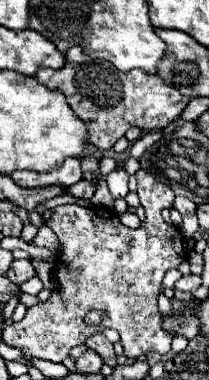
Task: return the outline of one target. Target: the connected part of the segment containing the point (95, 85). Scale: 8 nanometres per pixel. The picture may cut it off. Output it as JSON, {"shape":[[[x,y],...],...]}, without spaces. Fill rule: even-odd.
{"shape":[[[73,45],[65,53],[65,57],[65,67],[57,71],[39,69],[35,77],[39,77],[41,83],[47,83],[47,87],[65,93],[71,109],[89,127],[91,143],[99,149],[111,149],[117,139],[121,139],[131,127],[141,127],[147,131],[165,129],[181,115],[181,111],[189,103],[187,97],[183,97],[175,87],[167,85],[161,77],[147,77],[143,71],[137,69],[123,73],[107,61],[91,59],[81,45]]]}

